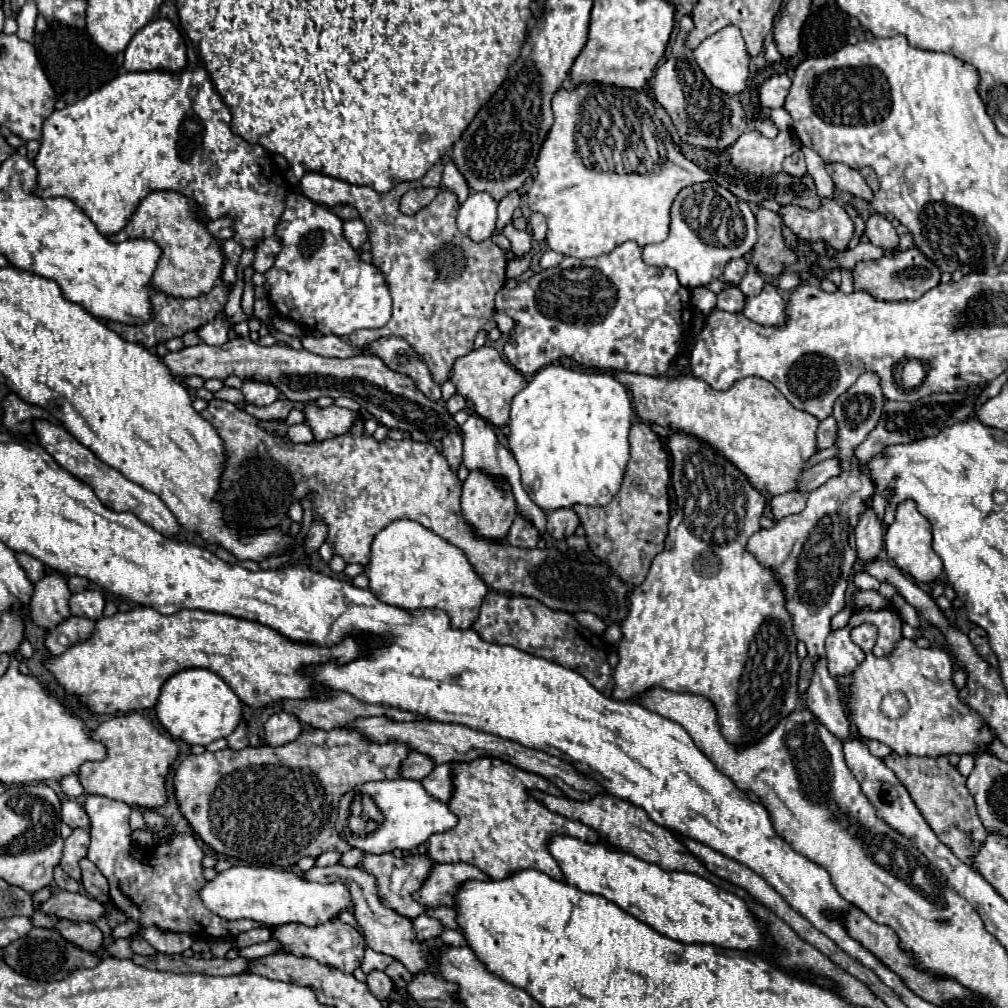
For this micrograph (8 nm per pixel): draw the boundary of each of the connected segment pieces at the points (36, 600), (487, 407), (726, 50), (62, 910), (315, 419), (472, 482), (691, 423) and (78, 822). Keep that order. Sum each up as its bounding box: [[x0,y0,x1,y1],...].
[[30,572,70,630],[450,346,526,426],[694,26,750,96],[40,890,104,922],[304,402,360,442],[462,470,516,540],[616,372,818,496],[62,800,90,828]]

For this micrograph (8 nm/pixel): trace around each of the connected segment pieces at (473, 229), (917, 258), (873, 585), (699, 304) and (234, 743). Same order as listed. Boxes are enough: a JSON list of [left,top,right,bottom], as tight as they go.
[[458,192,498,242],[854,248,942,302],[854,572,880,590],[690,286,716,314],[226,722,248,750]]

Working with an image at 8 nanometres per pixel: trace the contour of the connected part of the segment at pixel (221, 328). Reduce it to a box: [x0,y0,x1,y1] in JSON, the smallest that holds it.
[198,312,228,344]

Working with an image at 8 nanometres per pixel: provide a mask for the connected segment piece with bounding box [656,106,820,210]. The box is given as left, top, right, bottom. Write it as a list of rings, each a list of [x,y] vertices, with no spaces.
[[[656,106],[656,116],[662,120],[662,124],[666,126],[666,130],[670,132],[672,140],[680,146],[680,152],[682,152],[688,160],[692,160],[696,166],[708,170],[712,182],[724,186],[726,190],[730,190],[730,192],[732,192],[734,196],[738,196],[740,200],[746,200],[748,204],[762,204],[766,198],[772,198],[772,200],[776,200],[780,206],[794,204],[794,206],[808,208],[808,210],[818,208],[820,196],[816,194],[816,188],[814,188],[814,182],[812,182],[810,176],[794,178],[794,176],[784,174],[784,172],[782,172],[782,174],[776,174],[776,176],[760,176],[760,174],[750,174],[750,172],[738,172],[738,168],[736,168],[734,164],[730,164],[730,154],[728,154],[728,150],[716,152],[716,150],[706,150],[706,148],[700,148],[700,146],[692,146],[692,144],[684,142],[684,140],[678,136],[678,132],[676,132],[676,128],[674,128],[670,116],[666,114],[666,110],[664,110],[662,106]]]

